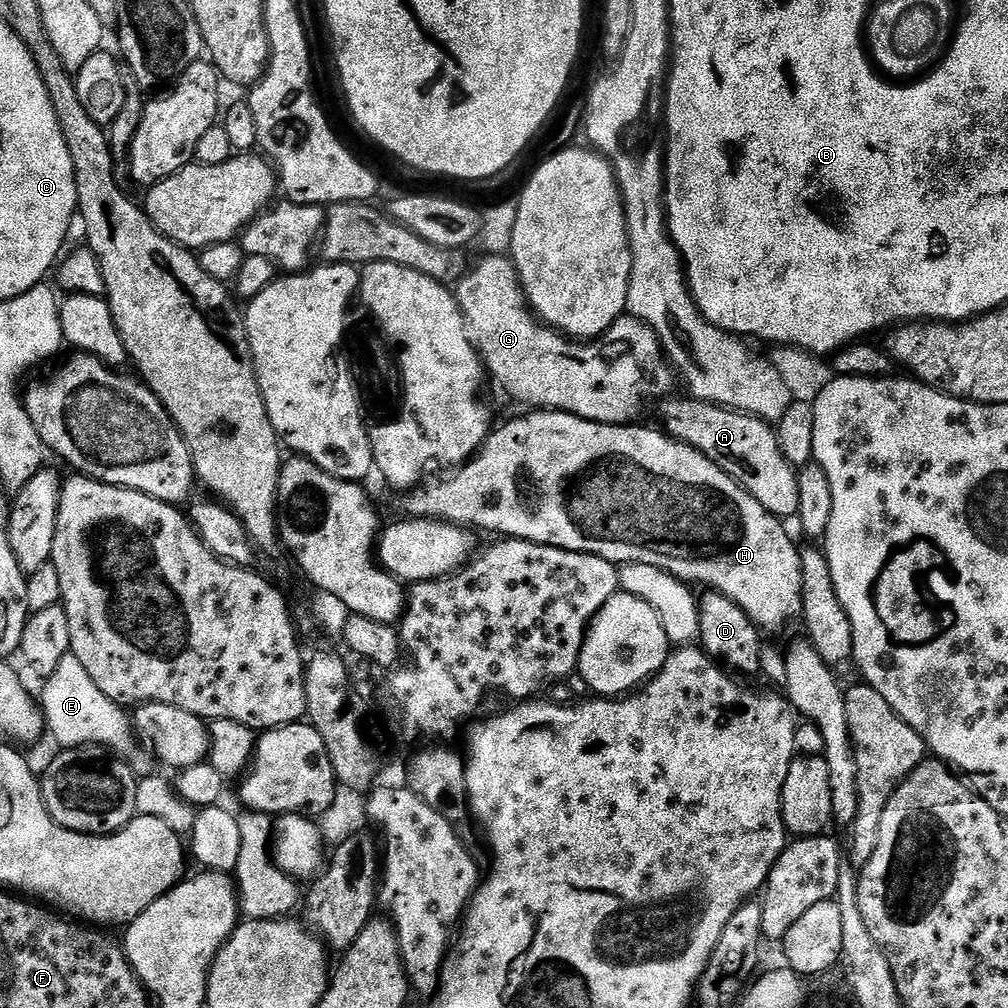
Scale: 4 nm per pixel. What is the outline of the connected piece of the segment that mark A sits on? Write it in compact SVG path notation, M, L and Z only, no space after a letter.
M684 394L675 396L659 401L663 431L673 440L680 440L706 454L710 462L717 464L749 494L758 498L770 514L781 518L795 517L798 510L798 472L790 462L786 462L782 446L778 446L775 427L769 421L746 412L708 404L705 400L694 400Z

